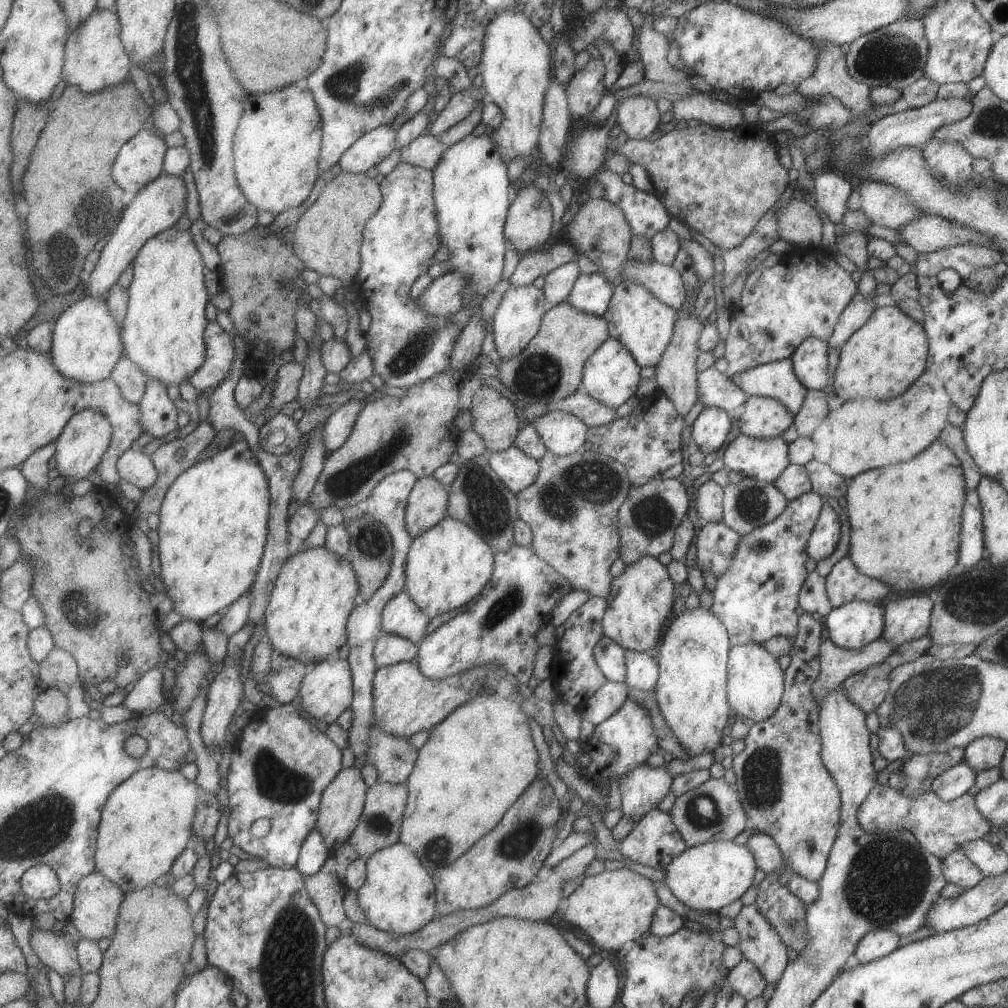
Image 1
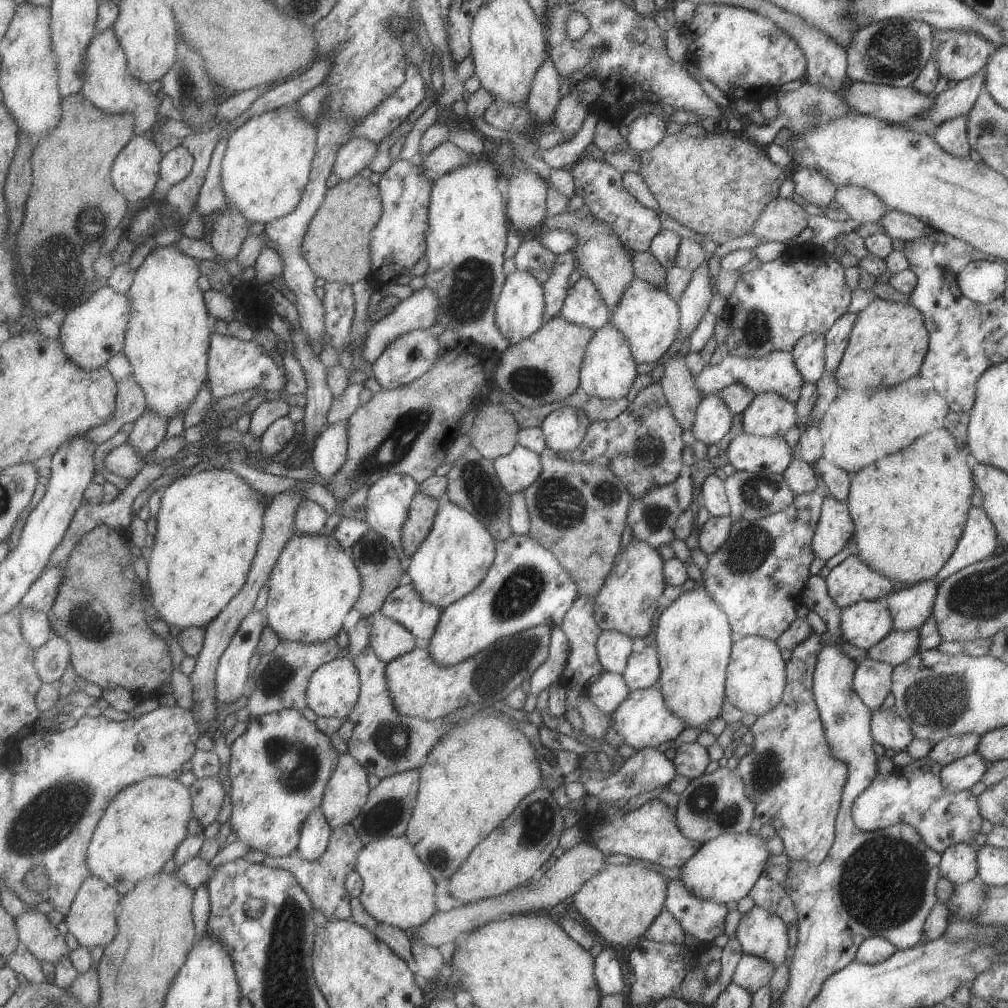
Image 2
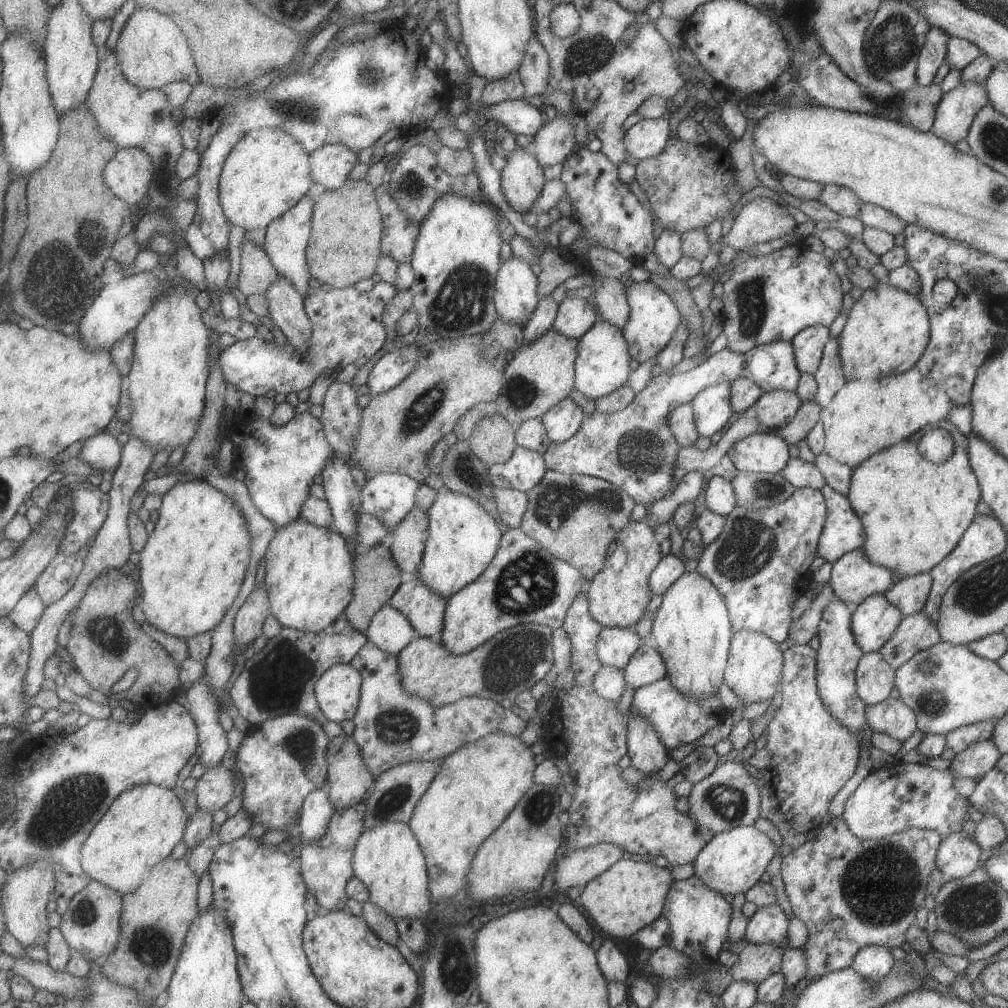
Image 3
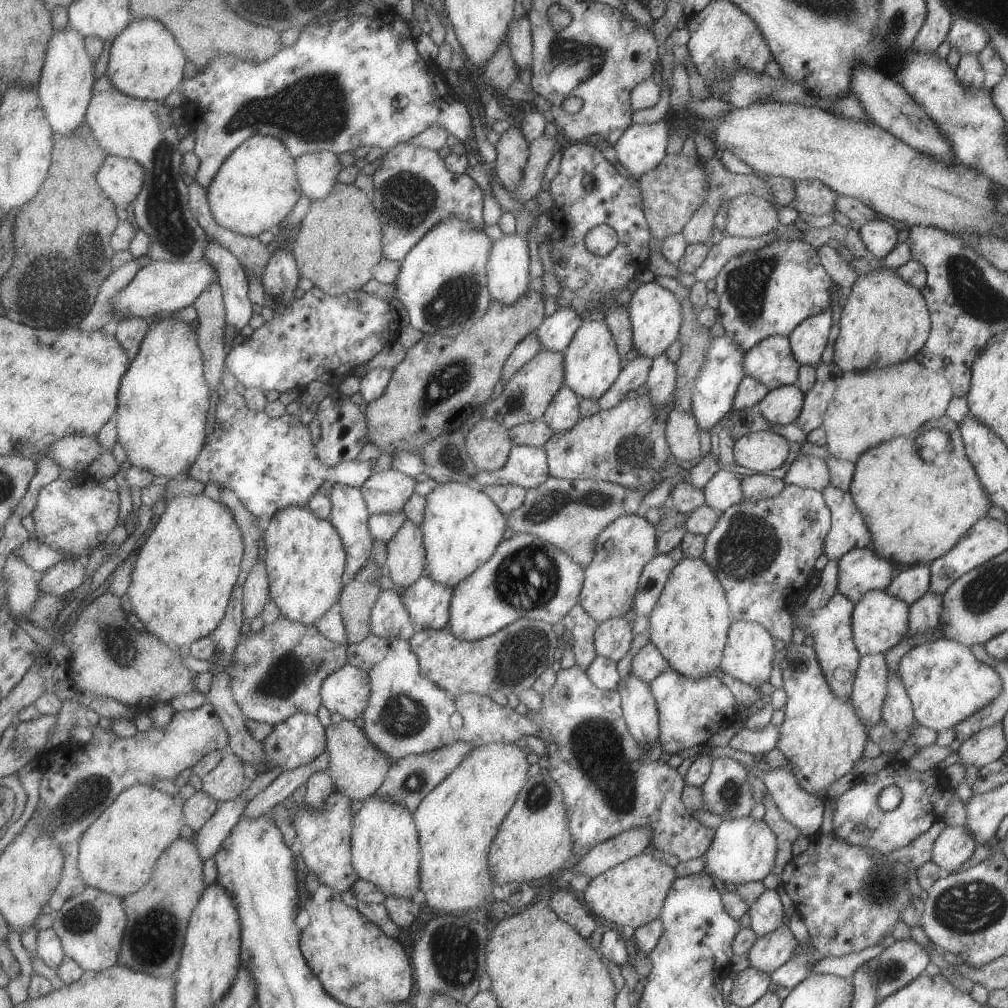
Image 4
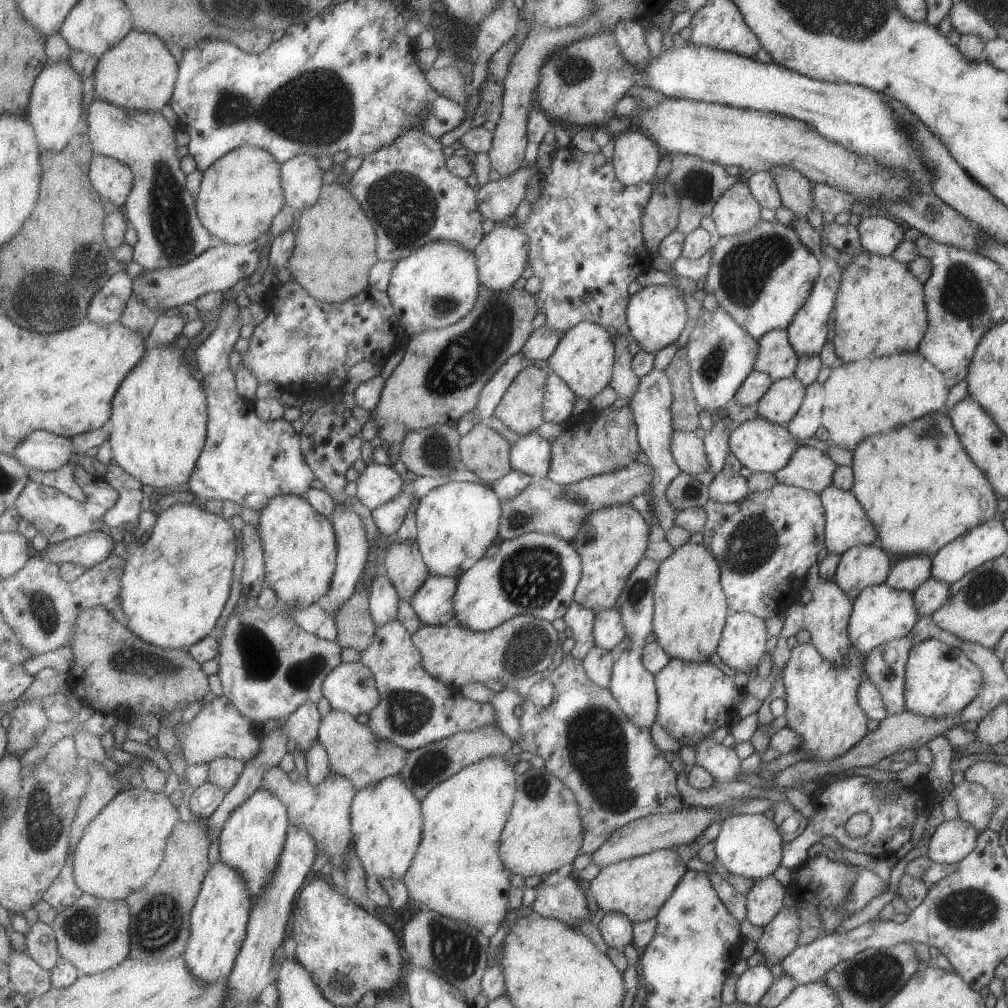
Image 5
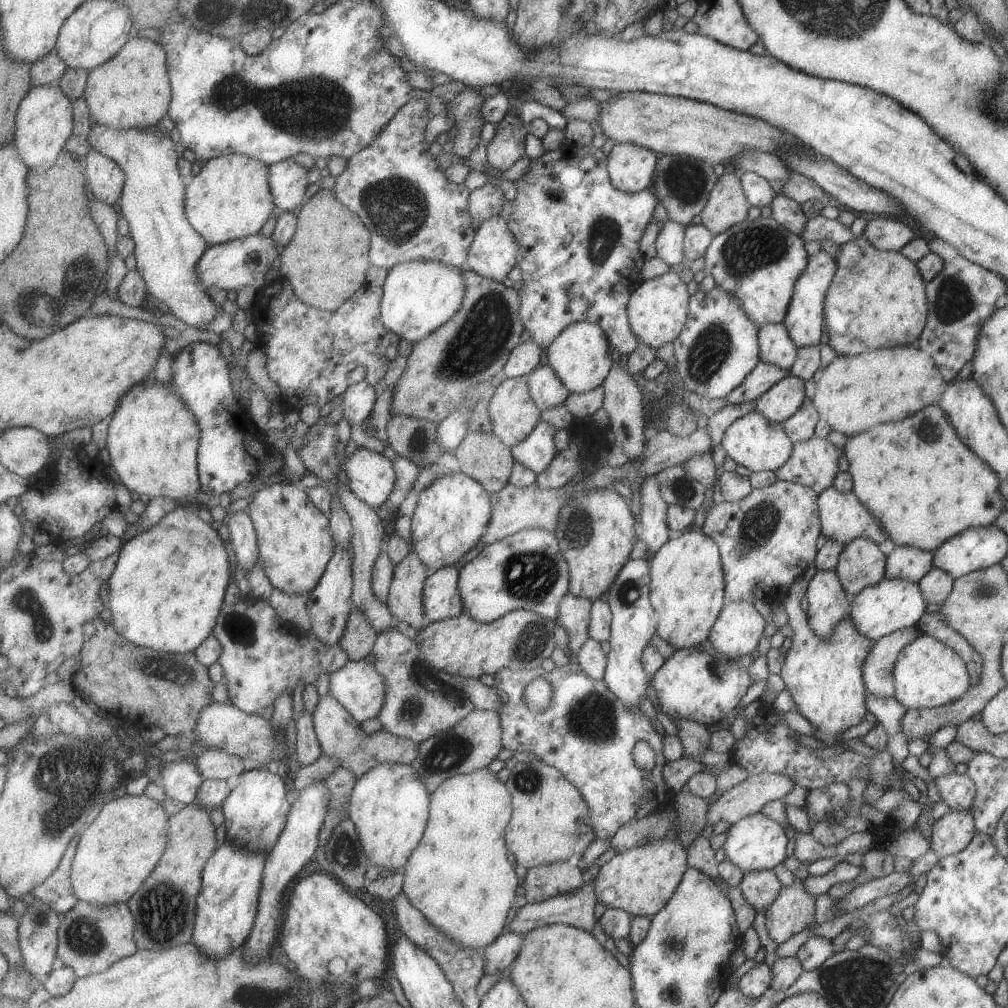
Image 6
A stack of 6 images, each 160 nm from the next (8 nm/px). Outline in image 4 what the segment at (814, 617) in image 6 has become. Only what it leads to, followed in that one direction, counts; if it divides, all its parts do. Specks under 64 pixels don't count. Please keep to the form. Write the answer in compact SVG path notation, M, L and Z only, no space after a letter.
M836 592L823 607L812 613L807 613L801 606L797 617L797 627L801 627L806 635L814 638L812 647L815 658L831 694L848 703L851 702L853 679L860 659L860 654L853 644L850 625L853 607L853 602Z

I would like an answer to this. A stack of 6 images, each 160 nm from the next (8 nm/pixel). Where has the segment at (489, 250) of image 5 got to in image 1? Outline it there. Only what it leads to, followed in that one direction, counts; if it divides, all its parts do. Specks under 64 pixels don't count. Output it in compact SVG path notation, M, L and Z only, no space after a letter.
M512 285L499 305L493 325L497 353L503 361L514 359L530 345L535 336L541 332L544 317L552 306L543 288L535 288L533 285L522 287Z

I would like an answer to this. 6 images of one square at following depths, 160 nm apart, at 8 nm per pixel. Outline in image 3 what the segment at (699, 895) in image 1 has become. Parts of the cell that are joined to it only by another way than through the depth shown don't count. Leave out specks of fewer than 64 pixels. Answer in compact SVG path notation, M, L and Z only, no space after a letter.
M753 825L733 827L731 830L715 832L713 838L697 853L692 865L694 874L711 890L719 894L744 893L759 882L759 876L765 872L769 860L776 852L776 846Z

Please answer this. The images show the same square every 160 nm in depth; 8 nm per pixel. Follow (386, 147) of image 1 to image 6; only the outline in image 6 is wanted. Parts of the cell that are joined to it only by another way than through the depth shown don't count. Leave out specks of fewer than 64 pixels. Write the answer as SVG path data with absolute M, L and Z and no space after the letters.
M288 159L270 166L271 192L275 204L281 211L292 211L303 204L303 198L309 188L309 170Z

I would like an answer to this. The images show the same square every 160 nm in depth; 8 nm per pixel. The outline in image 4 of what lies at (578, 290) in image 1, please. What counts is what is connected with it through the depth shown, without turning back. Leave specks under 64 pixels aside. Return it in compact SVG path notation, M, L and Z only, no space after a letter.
M560 307L548 316L537 330L542 346L552 351L565 352L575 331L583 322L582 318L577 316L577 311L569 307Z

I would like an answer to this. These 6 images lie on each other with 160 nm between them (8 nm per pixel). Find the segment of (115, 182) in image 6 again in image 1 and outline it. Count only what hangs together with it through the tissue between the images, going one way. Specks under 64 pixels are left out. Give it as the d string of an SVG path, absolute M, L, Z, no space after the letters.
M153 130L138 132L119 153L114 164L114 179L128 199L157 180L166 170L167 142Z

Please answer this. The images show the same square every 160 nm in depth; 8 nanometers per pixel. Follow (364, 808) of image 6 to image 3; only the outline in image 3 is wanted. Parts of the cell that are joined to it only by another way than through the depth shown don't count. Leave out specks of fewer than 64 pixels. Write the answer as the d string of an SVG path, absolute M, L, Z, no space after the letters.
M384 822L373 829L365 829L354 854L355 876L360 878L369 889L370 901L379 905L381 910L394 919L419 919L424 923L431 912L430 874L421 843L415 831L407 823Z

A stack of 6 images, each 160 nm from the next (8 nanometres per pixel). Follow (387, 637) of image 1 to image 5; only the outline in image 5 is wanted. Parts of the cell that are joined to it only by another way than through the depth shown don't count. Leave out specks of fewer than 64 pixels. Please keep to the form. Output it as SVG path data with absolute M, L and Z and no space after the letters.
M381 572L371 587L370 613L381 628L388 622L399 619L400 594L385 572Z

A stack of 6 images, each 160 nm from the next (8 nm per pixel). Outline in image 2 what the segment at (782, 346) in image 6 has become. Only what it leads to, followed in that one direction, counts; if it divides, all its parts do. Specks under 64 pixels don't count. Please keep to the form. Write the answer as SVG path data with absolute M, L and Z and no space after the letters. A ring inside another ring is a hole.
M773 350L767 352L761 358L730 356L727 354L719 364L707 363L697 376L693 376L693 386L700 395L717 393L724 387L731 384L743 384L747 389L753 390L756 394L763 392L775 392L788 402L797 402L799 390L803 380L795 368L791 352L789 350ZM659 383L647 384L619 416L613 420L592 421L579 446L569 452L559 452L559 456L569 462L599 464L609 468L622 480L633 499L647 494L647 490L655 486L670 484L679 477L683 466L681 456L684 444L682 430L675 418L668 414L667 406L663 407L664 410L658 410L657 400L663 397Z

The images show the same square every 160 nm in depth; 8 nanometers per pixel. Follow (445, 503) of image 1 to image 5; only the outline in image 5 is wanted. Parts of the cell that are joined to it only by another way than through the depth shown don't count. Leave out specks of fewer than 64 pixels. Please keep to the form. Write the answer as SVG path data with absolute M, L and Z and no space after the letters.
M394 539L388 548L384 572L397 587L400 598L411 602L418 590L431 576L430 566L420 551L416 540Z

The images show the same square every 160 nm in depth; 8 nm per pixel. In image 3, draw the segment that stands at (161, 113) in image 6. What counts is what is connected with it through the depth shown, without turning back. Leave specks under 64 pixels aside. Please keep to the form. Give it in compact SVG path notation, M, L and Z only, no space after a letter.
M137 8L131 20L125 22L115 52L126 77L141 88L159 90L172 82L190 82L197 86L202 81L190 42L183 29L171 16L159 10Z

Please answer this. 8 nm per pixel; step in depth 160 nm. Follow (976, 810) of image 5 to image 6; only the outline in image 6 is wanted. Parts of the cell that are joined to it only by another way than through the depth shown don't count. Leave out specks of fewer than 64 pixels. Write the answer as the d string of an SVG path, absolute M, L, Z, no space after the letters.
M951 772L951 774L937 776L929 787L939 791L942 802L948 805L951 811L970 811L975 797L975 786L966 775Z

